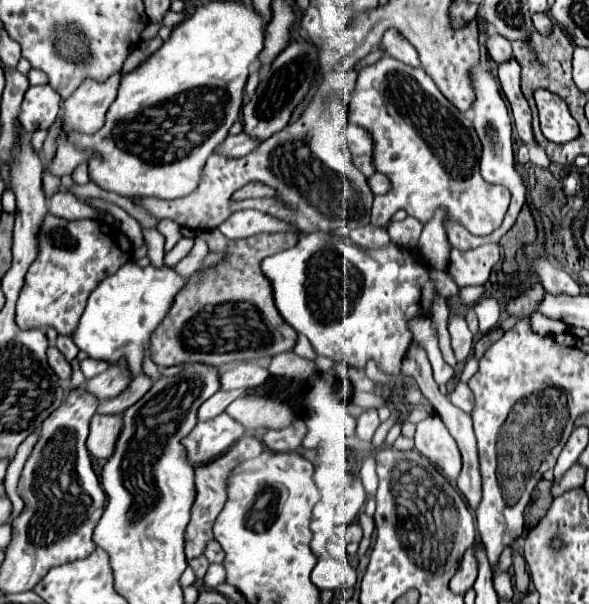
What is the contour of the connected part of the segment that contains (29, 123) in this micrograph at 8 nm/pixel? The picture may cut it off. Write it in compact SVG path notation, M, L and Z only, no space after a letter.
M38 85L26 91L18 119L24 131L32 135L38 129L48 129L52 121L58 117L58 111L60 111L60 95L48 85Z

